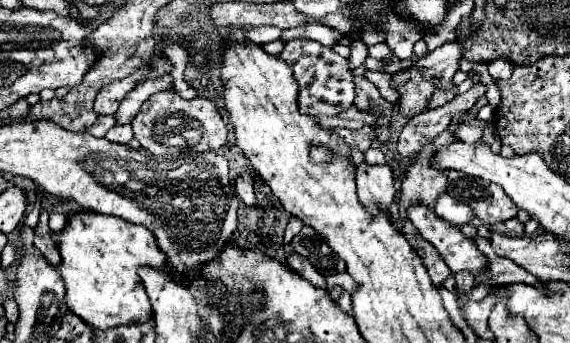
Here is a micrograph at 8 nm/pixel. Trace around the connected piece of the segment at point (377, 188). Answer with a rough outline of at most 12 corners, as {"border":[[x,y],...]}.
{"border":[[389,165],[355,171],[359,199],[369,211],[389,211],[395,199]]}

